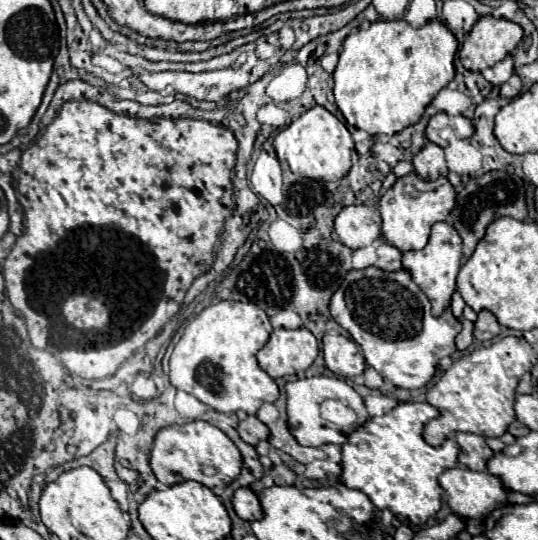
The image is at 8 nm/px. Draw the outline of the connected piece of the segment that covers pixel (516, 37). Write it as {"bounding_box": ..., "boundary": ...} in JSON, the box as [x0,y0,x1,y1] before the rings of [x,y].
{"bounding_box":[460,16,522,70],"boundary":[[[482,16],[466,34],[460,60],[466,70],[484,70],[506,58],[522,40],[522,26],[494,16]]]}

